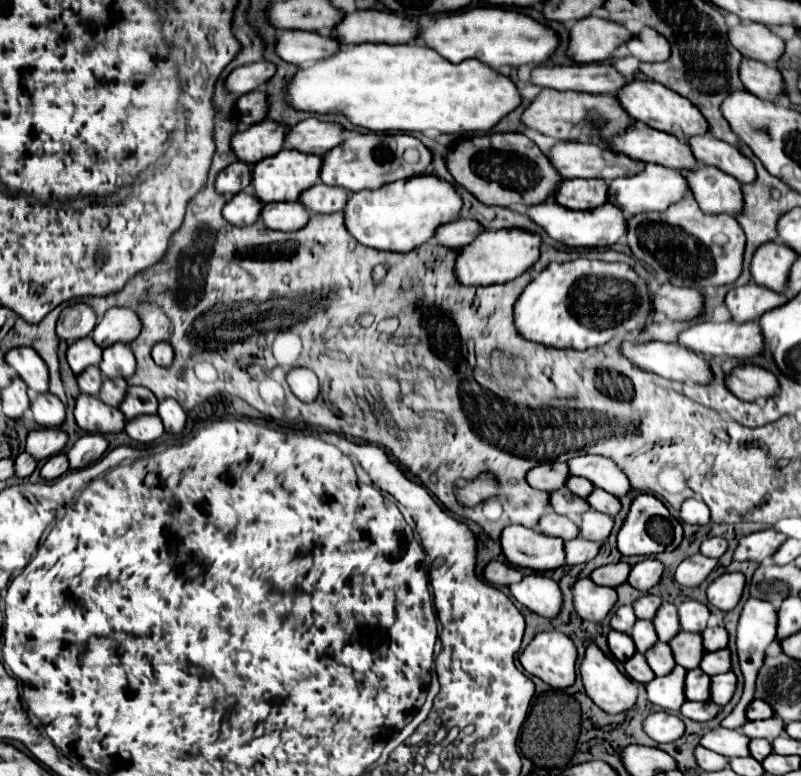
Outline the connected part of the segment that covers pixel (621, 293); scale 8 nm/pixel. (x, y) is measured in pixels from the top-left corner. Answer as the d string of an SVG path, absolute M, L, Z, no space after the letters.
M578 258L548 264L540 276L524 288L514 304L514 326L520 336L530 342L552 348L586 350L602 346L618 334L642 330L650 310L648 286L628 264Z

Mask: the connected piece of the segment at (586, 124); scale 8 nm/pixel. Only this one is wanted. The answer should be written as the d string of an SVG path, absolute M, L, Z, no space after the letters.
M544 88L524 110L520 122L526 128L538 130L540 134L552 136L556 140L596 142L608 146L608 140L630 124L630 116L622 110L616 98L606 98L602 94L584 94L584 92L556 92Z

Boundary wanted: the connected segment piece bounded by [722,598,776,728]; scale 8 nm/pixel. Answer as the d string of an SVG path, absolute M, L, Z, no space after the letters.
M748 598L742 612L740 612L740 620L738 620L738 630L736 630L736 652L738 652L738 660L740 660L740 670L744 676L744 692L740 702L734 706L734 710L722 720L724 728L740 728L746 722L746 708L748 704L754 700L754 684L756 684L756 674L762 666L764 660L764 652L768 648L768 644L776 638L776 608L764 600L756 600L756 598Z

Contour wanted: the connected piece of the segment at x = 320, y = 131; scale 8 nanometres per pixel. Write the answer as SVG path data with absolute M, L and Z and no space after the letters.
M306 118L290 128L284 136L284 148L300 150L304 154L324 156L330 148L342 142L342 128L332 122L322 122L318 118Z

